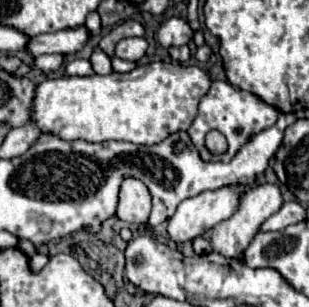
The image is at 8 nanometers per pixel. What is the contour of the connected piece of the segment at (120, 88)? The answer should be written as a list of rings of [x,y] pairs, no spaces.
[[[148,62],[138,64],[126,74],[108,74],[108,76],[70,76],[56,78],[38,84],[34,102],[32,102],[32,120],[42,128],[42,132],[58,134],[64,140],[86,140],[86,142],[104,142],[104,140],[126,140],[134,144],[158,144],[174,132],[188,130],[200,98],[210,90],[210,74],[200,66],[182,66],[172,62]]]

